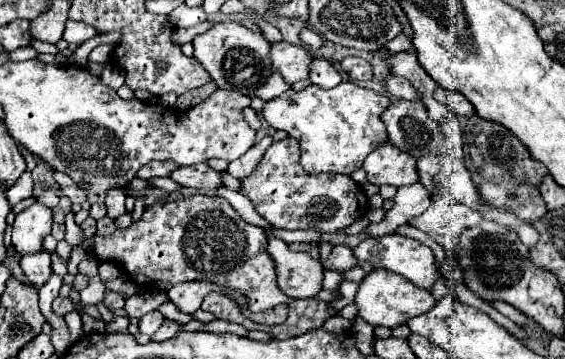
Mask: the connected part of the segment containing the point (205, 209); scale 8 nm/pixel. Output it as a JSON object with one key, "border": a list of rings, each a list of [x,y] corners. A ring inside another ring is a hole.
{"border":[[[195,194],[177,200],[173,200],[173,196],[165,196],[161,202],[147,206],[143,216],[129,228],[117,230],[111,236],[95,234],[93,254],[99,262],[117,262],[139,288],[167,292],[177,282],[207,280],[225,288],[241,290],[249,298],[247,304],[251,312],[267,310],[287,302],[289,318],[275,326],[275,332],[271,332],[277,340],[321,328],[323,322],[335,314],[329,312],[327,302],[317,298],[295,300],[279,290],[275,266],[267,252],[265,232],[259,226],[251,226],[241,220],[231,204],[219,196]]]}

